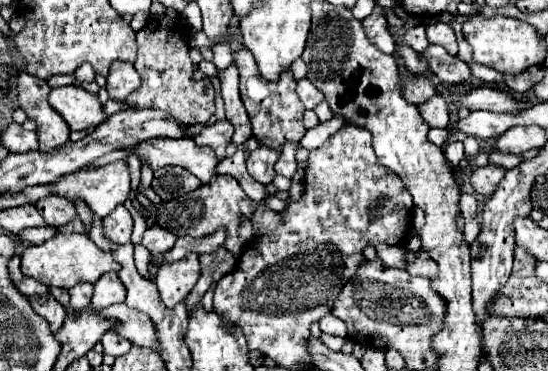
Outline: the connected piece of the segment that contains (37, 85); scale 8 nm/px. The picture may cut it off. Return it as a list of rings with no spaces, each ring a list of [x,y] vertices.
[[[24,71],[18,75],[18,101],[20,107],[28,113],[28,117],[34,119],[38,125],[38,141],[42,153],[58,149],[68,141],[70,135],[66,121],[50,107],[46,99],[48,93],[50,87],[40,77],[34,77]]]

